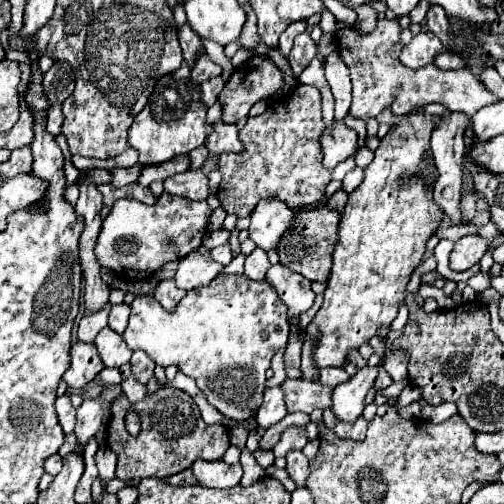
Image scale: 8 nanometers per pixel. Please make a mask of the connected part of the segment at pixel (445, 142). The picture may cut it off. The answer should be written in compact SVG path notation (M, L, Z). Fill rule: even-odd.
M461 111L449 113L449 117L439 117L439 123L435 131L431 133L431 153L433 161L437 165L439 177L433 189L433 199L435 203L451 217L451 223L463 223L461 221L461 211L459 211L459 199L461 199L461 179L463 179L463 155L465 155L465 131L471 127L471 117L463 115Z

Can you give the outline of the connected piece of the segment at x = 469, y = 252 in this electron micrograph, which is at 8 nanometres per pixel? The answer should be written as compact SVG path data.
M467 235L461 237L455 243L455 249L451 251L451 259L449 259L449 267L453 271L467 271L471 265L475 265L477 261L481 261L483 253L489 249L489 245L485 243L485 239L481 239L479 235Z

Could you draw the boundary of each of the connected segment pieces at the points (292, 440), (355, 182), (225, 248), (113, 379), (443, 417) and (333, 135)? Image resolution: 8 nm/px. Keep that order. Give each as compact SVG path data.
M289 427L289 429L285 429L281 439L279 439L279 443L273 447L273 455L275 457L285 457L293 449L301 451L305 447L305 443L307 443L307 437L305 437L303 431L305 431L303 427Z
M355 167L353 171L349 171L349 173L345 175L345 179L343 179L343 189L345 189L347 193L351 193L355 187L359 187L361 181L363 181L363 169L361 169L361 167Z
M221 245L221 247L211 249L211 257L213 257L217 263L221 263L221 265L227 265L227 263L233 259L229 245Z
M101 369L99 375L93 379L93 383L101 385L101 387L107 387L107 385L115 385L115 383L121 383L121 373L117 369Z
M443 403L439 406L427 404L421 410L421 417L433 424L439 424L446 421L455 413L453 403Z
M335 123L333 129L325 129L321 137L323 147L323 165L335 169L341 161L349 159L357 151L357 133L343 123Z

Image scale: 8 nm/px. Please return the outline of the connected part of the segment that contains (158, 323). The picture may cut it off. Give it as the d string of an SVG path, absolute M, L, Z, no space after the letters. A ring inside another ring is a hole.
M219 275L207 287L187 291L175 311L165 311L155 299L153 307L133 301L129 325L123 333L125 343L133 351L143 349L157 365L163 367L177 365L181 373L197 381L197 387L205 393L213 407L217 407L225 417L237 421L249 419L251 411L259 407L265 391L265 371L269 369L273 355L285 347L287 335L287 307L283 307L275 287L271 287L267 281L253 281L247 275Z

